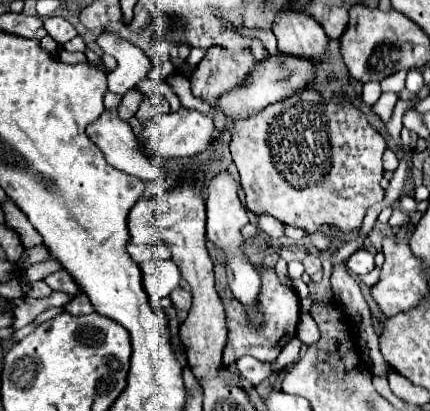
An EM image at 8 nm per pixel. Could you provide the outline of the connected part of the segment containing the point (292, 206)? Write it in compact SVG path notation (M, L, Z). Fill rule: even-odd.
M304 90L298 96L276 102L262 112L232 124L230 154L240 172L246 206L254 214L270 214L282 224L316 232L320 226L340 226L344 232L362 226L370 206L384 200L380 180L384 178L382 154L388 146L386 134L378 132L366 114L352 100L332 102L318 90Z

